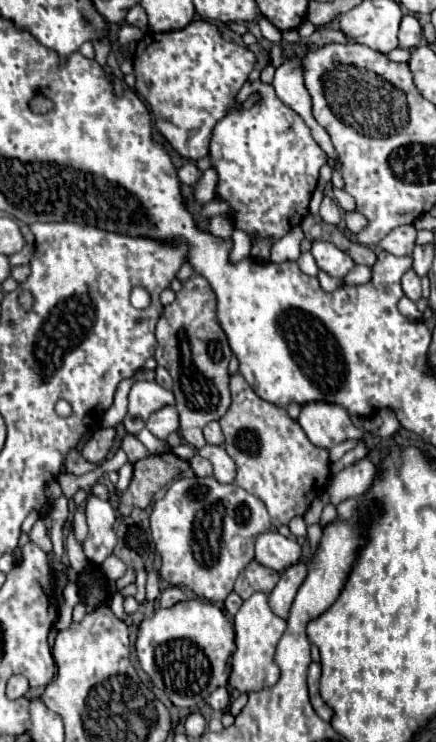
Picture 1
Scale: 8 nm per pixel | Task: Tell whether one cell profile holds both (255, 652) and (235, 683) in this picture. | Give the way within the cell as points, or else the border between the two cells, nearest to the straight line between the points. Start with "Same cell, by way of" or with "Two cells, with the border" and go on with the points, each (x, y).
Same cell, by way of (244, 685)

